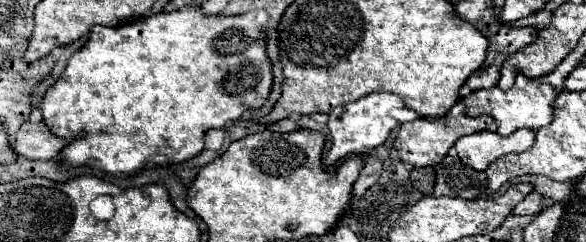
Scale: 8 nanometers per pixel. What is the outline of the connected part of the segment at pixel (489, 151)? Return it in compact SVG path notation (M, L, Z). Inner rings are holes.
M516 130L510 136L500 136L498 132L476 132L462 136L454 148L458 158L474 170L486 170L488 164L510 152L524 152L534 144L532 130Z

